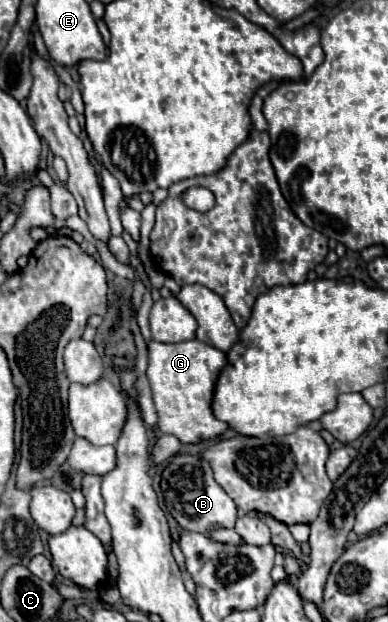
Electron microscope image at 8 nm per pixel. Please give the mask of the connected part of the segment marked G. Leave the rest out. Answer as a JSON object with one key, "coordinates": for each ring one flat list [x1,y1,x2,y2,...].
{"coordinates":[[198,339,184,343,148,343,148,381,158,411,158,427,162,433,176,435,182,443,200,443,220,437,228,425,212,413,212,397,218,375,226,365,226,353]]}

